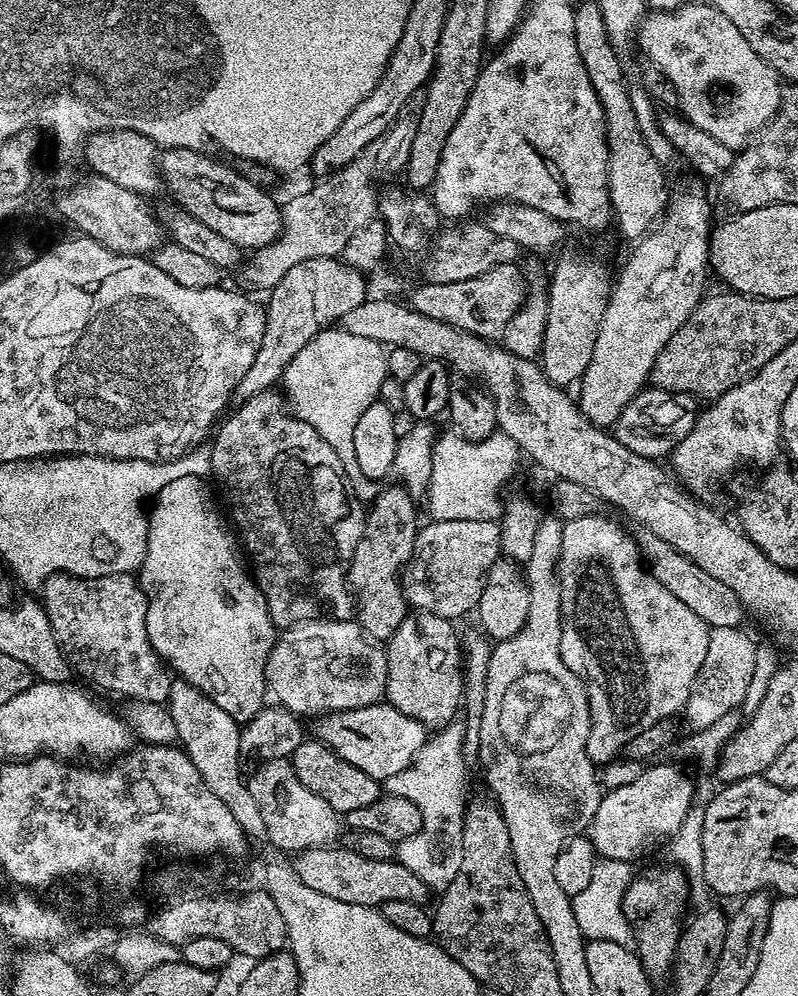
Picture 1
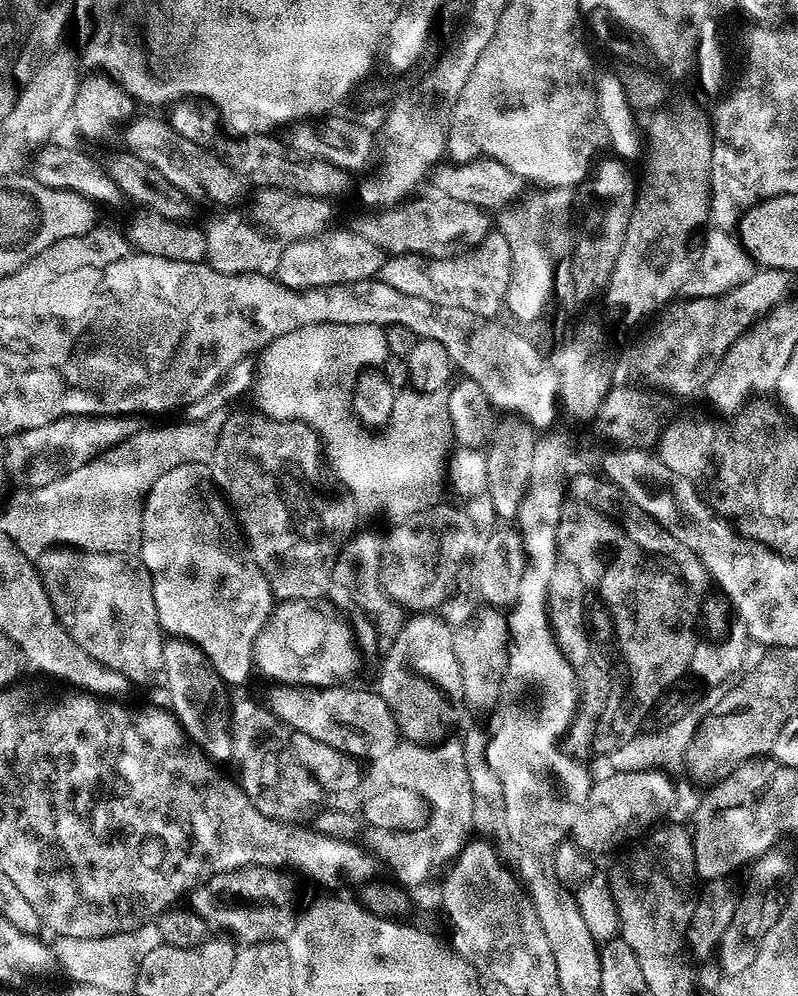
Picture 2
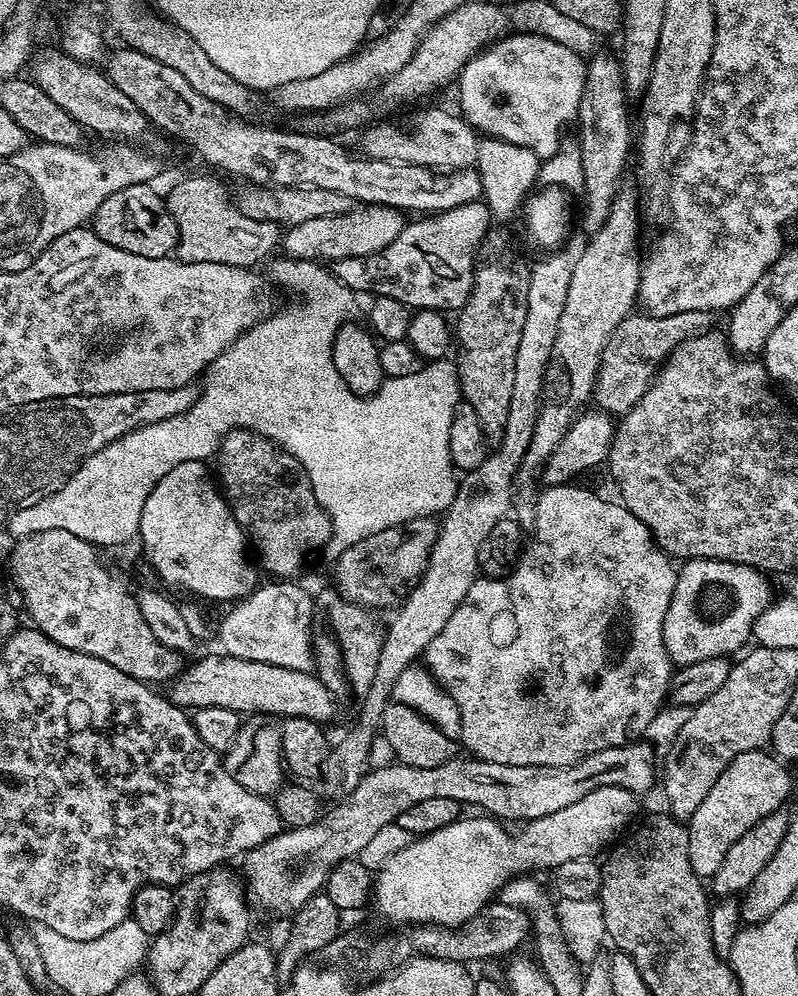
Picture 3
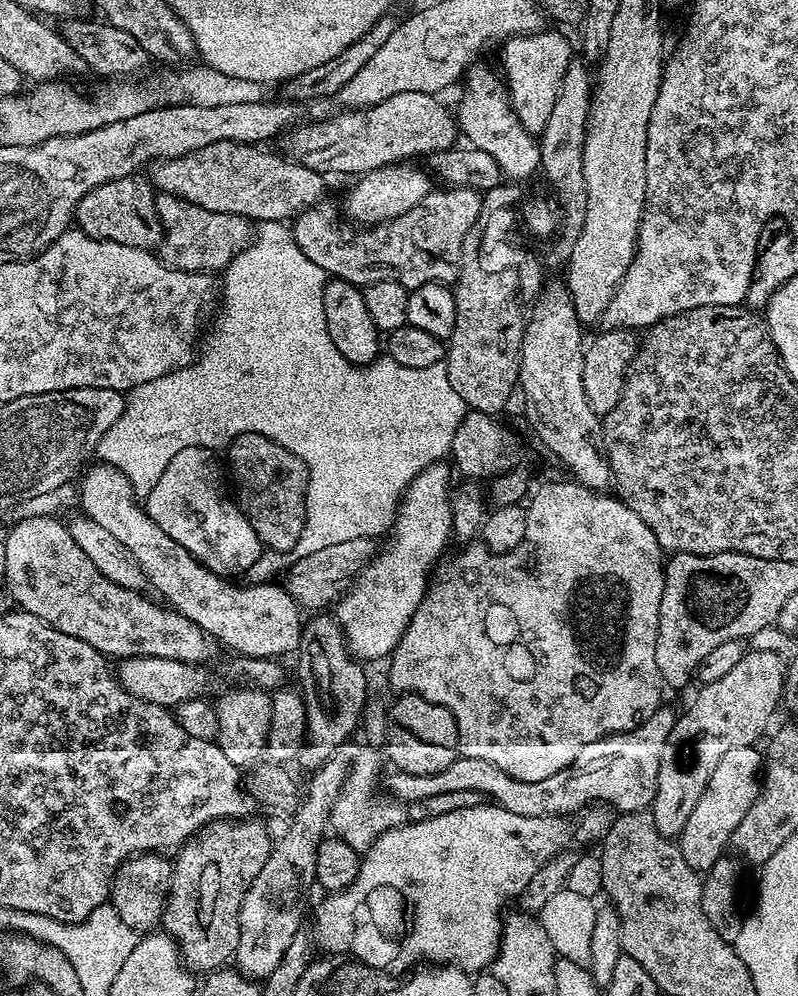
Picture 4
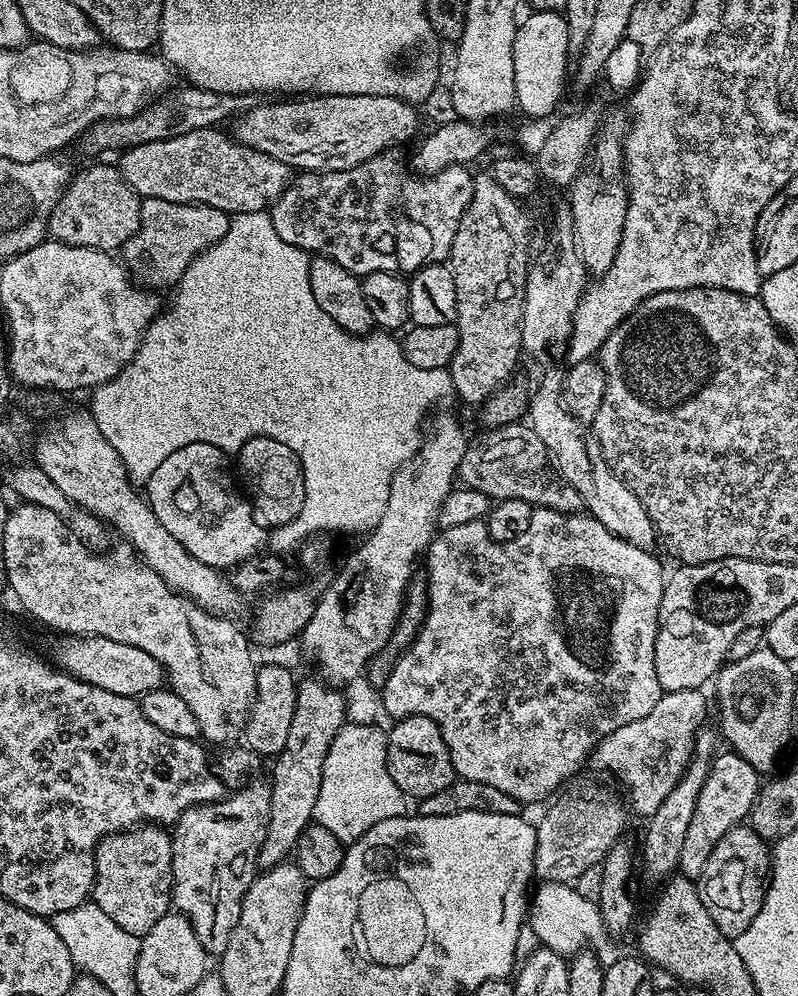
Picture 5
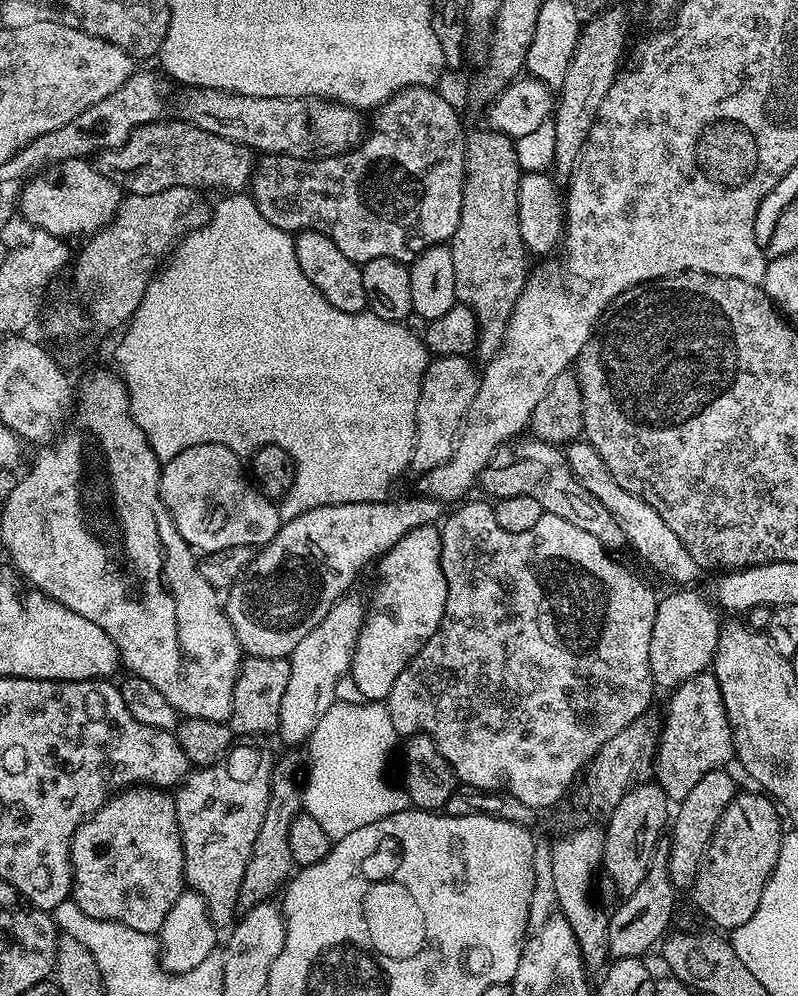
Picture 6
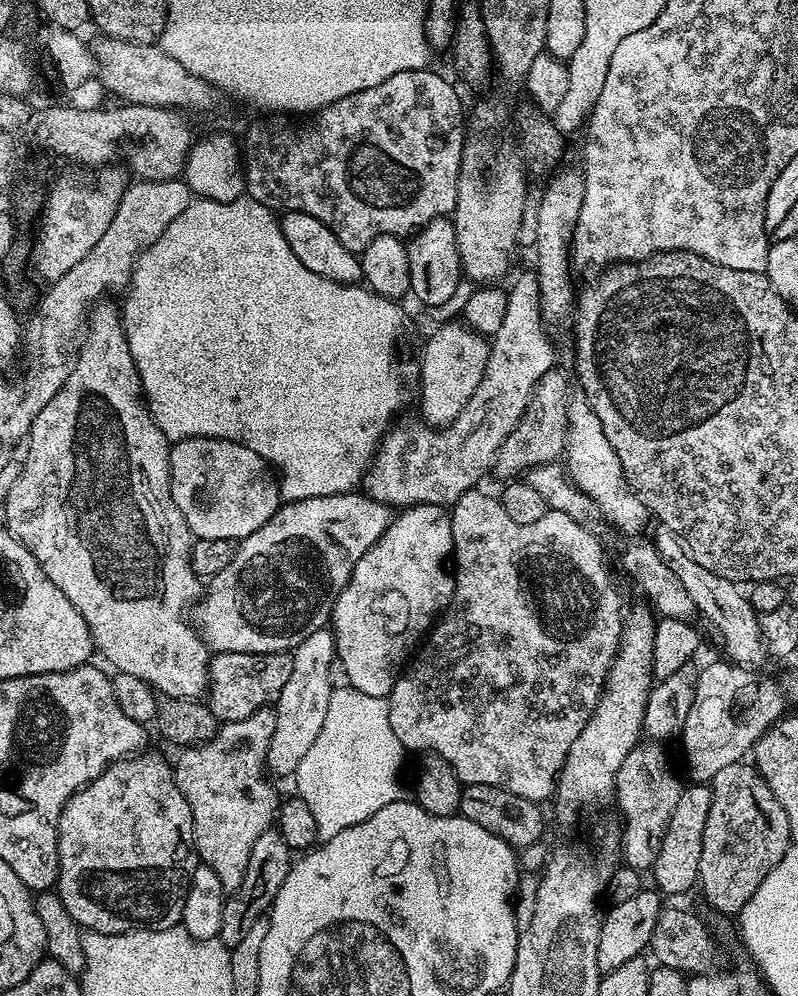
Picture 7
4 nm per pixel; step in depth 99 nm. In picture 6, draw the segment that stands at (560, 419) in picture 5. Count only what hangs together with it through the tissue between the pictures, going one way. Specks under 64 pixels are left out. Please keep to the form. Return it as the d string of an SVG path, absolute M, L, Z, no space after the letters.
M573 441L567 445L564 453L577 480L583 484L586 490L600 499L606 509L610 510L626 536L627 545L630 548L632 546L654 571L661 572L668 580L677 580L680 583L677 585L680 586L691 585L688 584L691 580L696 580L702 575L700 564L694 562L694 558L690 558L690 550L686 550L686 546L682 546L678 534L674 534L674 530L670 530L670 526L666 526L666 522L662 522L662 514L658 514L658 510L654 510L654 506L650 506L642 498L624 490L606 470L601 456L588 441Z

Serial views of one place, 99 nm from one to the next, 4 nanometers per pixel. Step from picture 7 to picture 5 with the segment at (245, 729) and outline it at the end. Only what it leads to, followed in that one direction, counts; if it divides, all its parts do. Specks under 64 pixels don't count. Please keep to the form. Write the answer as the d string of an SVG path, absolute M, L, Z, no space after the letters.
M260 778L247 786L229 791L223 800L209 804L195 804L180 815L171 829L172 837L172 903L171 907L187 916L209 957L219 958L226 950L227 942L238 924L243 896L258 875L258 861L262 842L266 838L266 826L270 826L271 787Z

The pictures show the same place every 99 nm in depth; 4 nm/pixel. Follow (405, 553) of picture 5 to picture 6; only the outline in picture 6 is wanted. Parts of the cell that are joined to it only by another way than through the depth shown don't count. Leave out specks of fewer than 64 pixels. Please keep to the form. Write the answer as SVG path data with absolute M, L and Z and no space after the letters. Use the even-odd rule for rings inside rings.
M445 354L435 357L424 371L416 411L416 445L410 465L411 471L417 474L445 464L459 441L464 419L480 389L480 376L468 359L464 354ZM352 595L341 596L326 618L322 618L322 622L318 622L318 626L314 626L314 630L310 630L310 634L306 634L298 646L294 646L290 657L290 682L286 682L286 694L282 694L280 707L278 737L284 744L303 745L312 737L314 726L322 722L322 714L337 703L335 686L340 678L349 675L352 655L366 615L365 601Z

